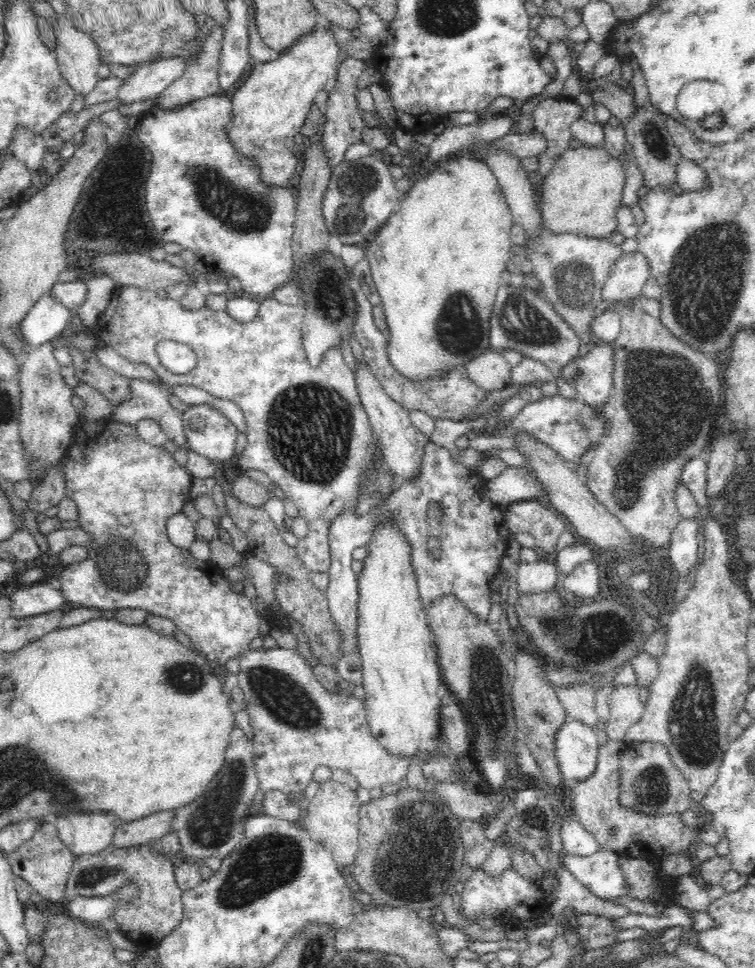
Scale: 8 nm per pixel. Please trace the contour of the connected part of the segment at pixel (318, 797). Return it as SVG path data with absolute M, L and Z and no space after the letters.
M328 779L319 783L319 789L309 802L305 822L305 832L319 844L322 844L336 862L336 865L348 873L359 850L359 812L361 802L357 798L357 791L351 790L348 786Z

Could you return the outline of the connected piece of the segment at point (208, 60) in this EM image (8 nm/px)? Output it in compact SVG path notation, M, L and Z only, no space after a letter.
M216 25L212 28L208 38L204 38L203 49L198 56L187 65L186 70L180 78L174 79L158 97L155 97L155 104L162 110L179 110L190 105L191 102L199 101L206 97L212 97L220 94L218 84L219 60L221 57L221 48L223 47L224 28Z

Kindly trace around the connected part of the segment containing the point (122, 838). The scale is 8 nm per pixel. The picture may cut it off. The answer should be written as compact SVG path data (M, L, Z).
M176 809L153 812L133 821L122 821L112 835L112 844L117 848L150 844L153 839L160 839L171 830L170 824L174 816Z

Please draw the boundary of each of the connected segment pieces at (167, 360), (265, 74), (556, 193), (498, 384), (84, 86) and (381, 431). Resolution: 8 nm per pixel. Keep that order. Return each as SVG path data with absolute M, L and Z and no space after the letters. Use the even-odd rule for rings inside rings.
M162 342L157 346L157 354L165 367L173 374L187 374L197 366L197 356L185 344Z
M317 26L310 34L300 36L299 40L288 50L280 53L280 56L272 62L264 62L256 65L250 75L240 86L229 95L229 100L232 101L232 110L229 118L225 122L226 136L229 138L229 144L233 145L234 152L244 157L254 168L257 169L258 180L269 188L288 188L290 186L290 178L296 172L297 159L280 158L282 154L290 152L290 148L294 146L294 136L300 132L300 128L304 126L306 117L314 104L314 97L318 92L322 92L328 87L328 84L333 84L337 76L338 55L340 47L334 35L329 29L320 30Z
M583 146L568 149L555 162L548 176L543 178L542 194L539 197L543 226L550 233L570 233L580 237L610 237L617 230L617 212L622 206L624 167L618 158L613 158L604 146Z
M489 349L472 358L466 364L465 370L475 386L490 392L509 387L512 381L512 368L501 352Z
M56 14L54 18L55 53L62 76L76 94L86 96L100 81L97 72L102 58L98 45L88 33L75 27L70 15Z
M357 361L357 368L355 374L356 385L358 386L362 407L364 407L375 435L375 454L379 455L378 476L374 478L374 481L369 481L368 486L364 486L363 494L370 495L374 491L381 491L386 494L385 502L388 502L388 498L392 496L392 491L396 489L398 484L420 476L424 448L430 441L412 424L409 418L410 411L397 404L390 396L387 396L387 393L370 371L368 364L366 362L361 364Z

